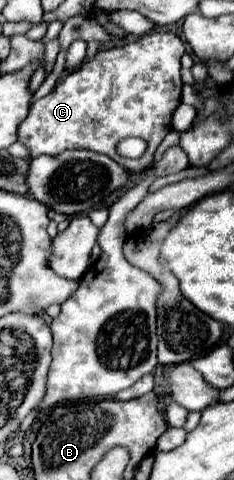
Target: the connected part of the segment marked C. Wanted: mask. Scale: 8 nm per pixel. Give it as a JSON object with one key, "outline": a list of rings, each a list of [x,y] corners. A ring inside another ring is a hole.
{"outline":[[[150,32],[124,46],[100,50],[92,62],[86,62],[80,68],[72,70],[66,78],[62,78],[54,86],[54,90],[48,96],[32,104],[26,120],[18,126],[18,142],[28,146],[32,158],[42,154],[56,156],[70,148],[86,148],[110,156],[120,166],[132,172],[140,172],[148,168],[154,160],[156,148],[160,146],[164,136],[172,130],[170,120],[180,104],[180,92],[182,92],[180,58],[184,52],[186,52],[184,42],[176,34],[168,34],[168,32]],[[128,136],[138,136],[148,144],[146,152],[138,160],[122,158],[116,154],[116,144]]]}

